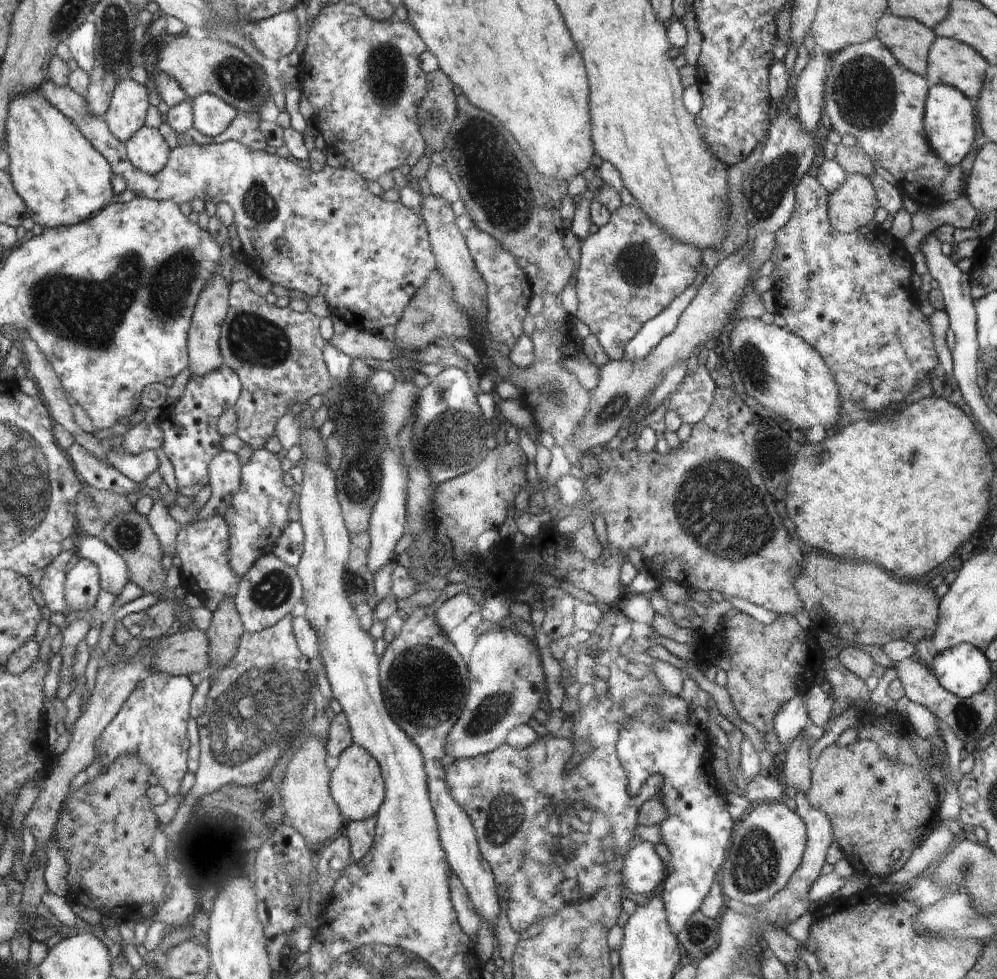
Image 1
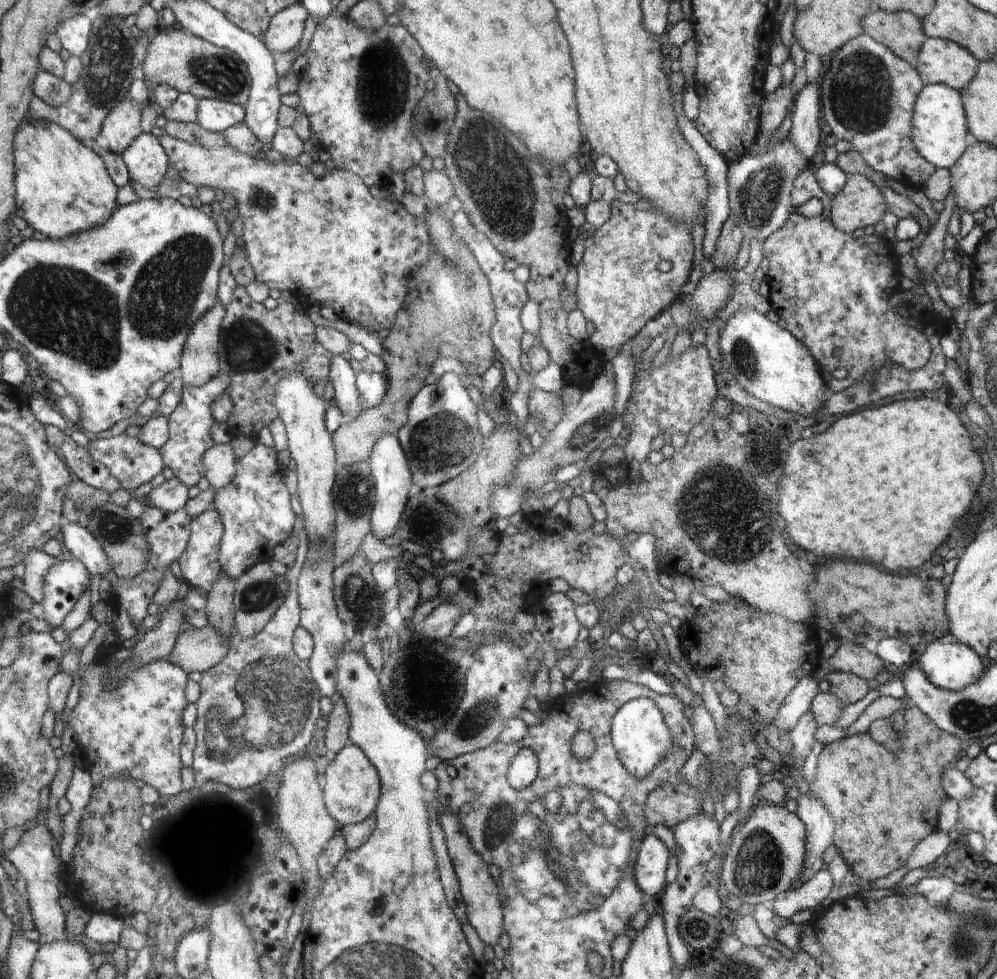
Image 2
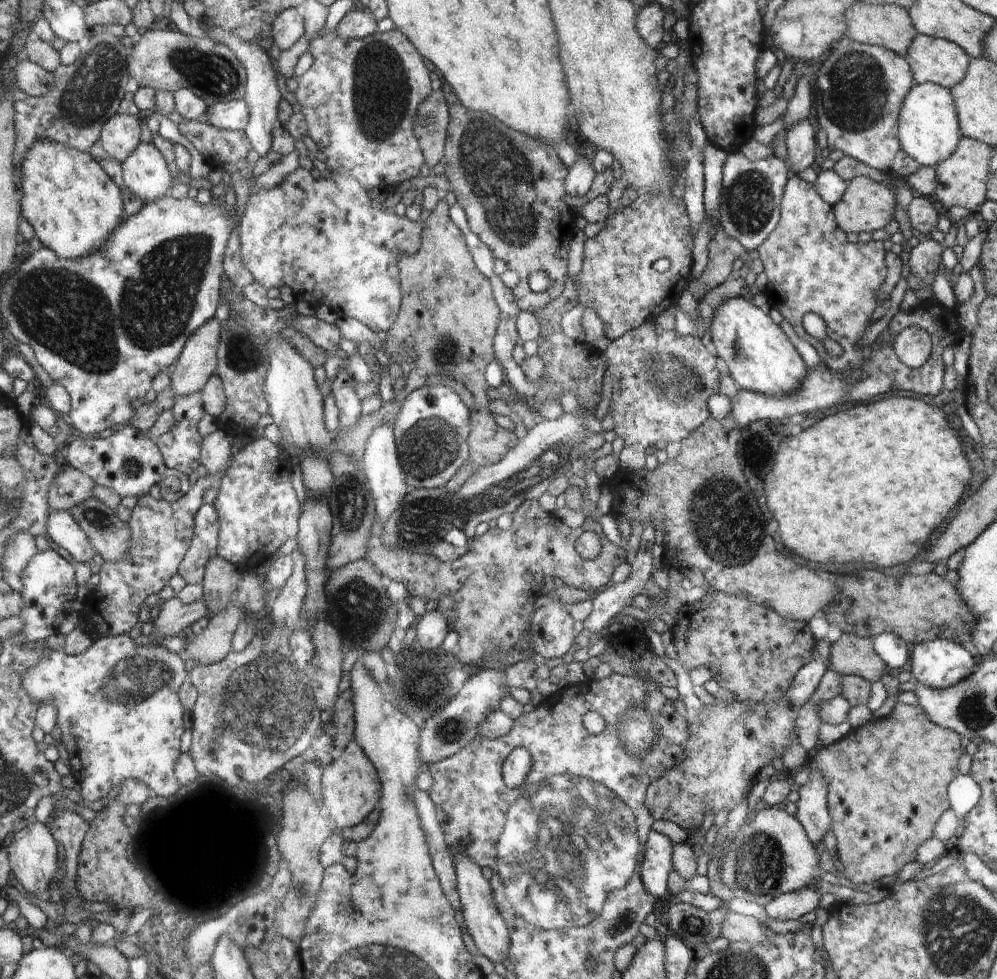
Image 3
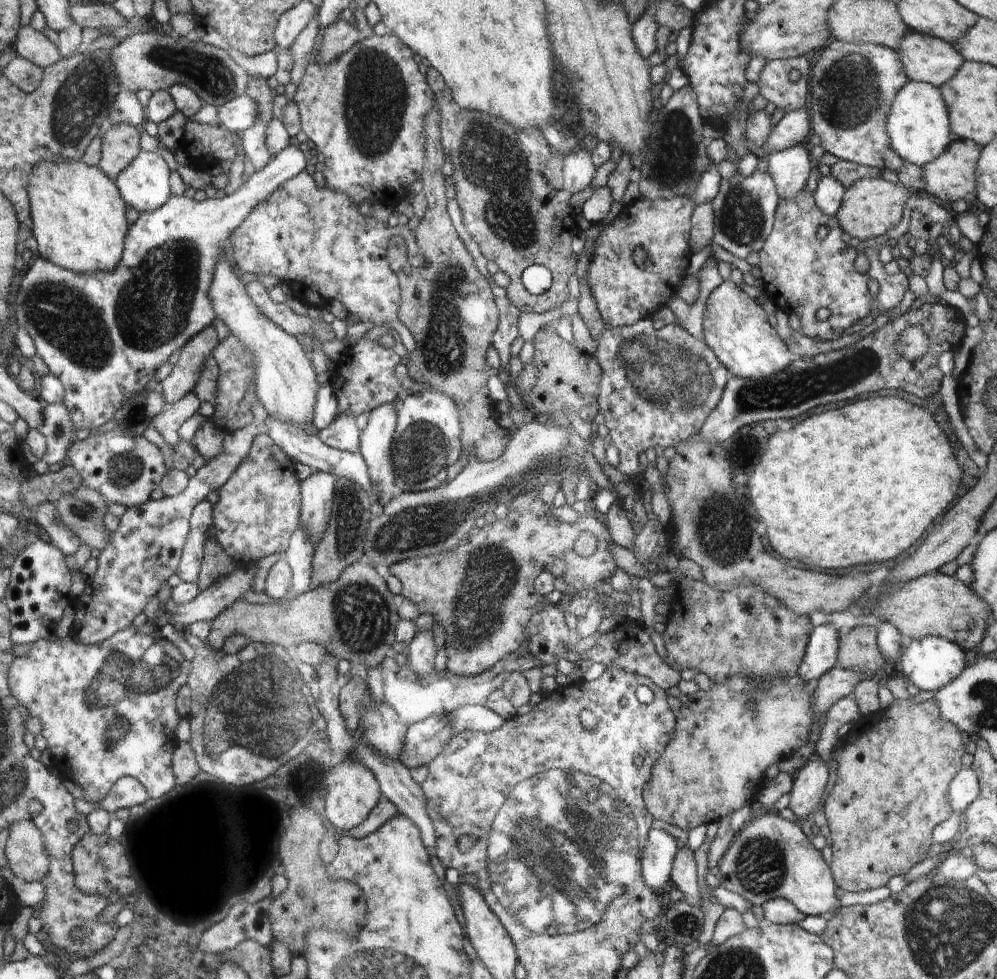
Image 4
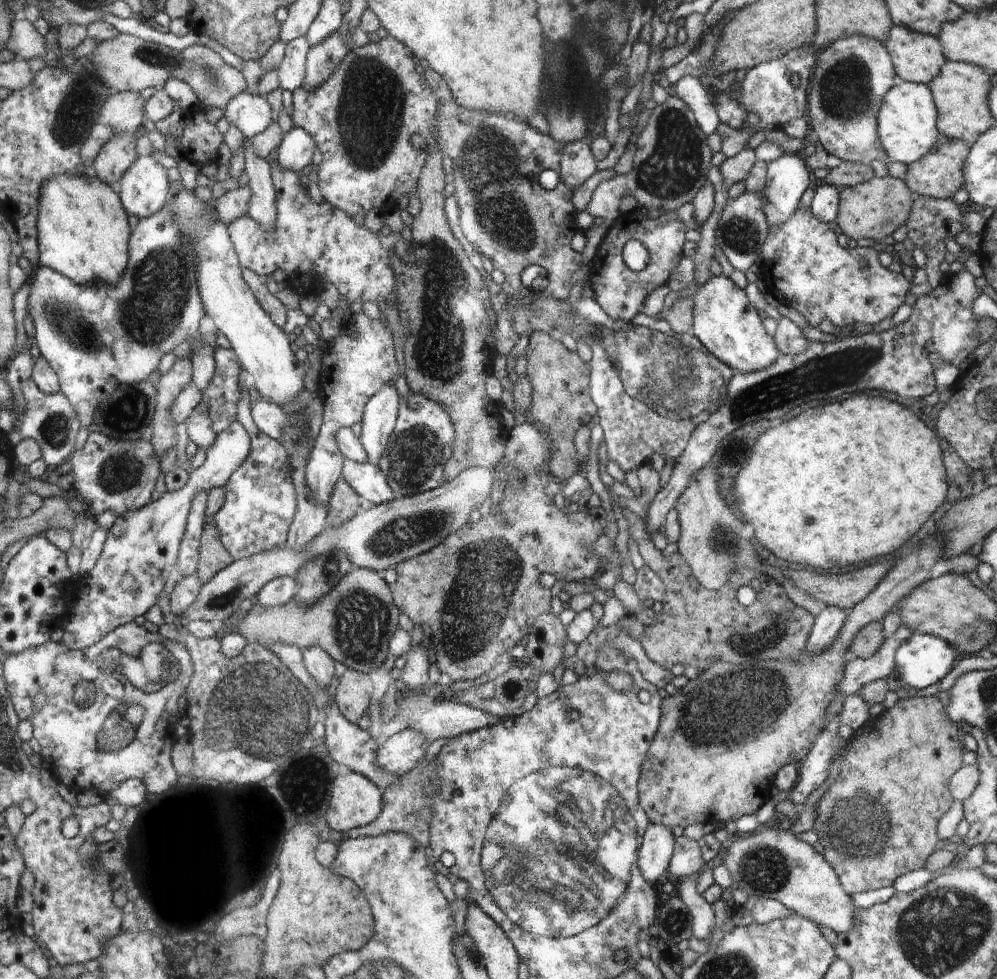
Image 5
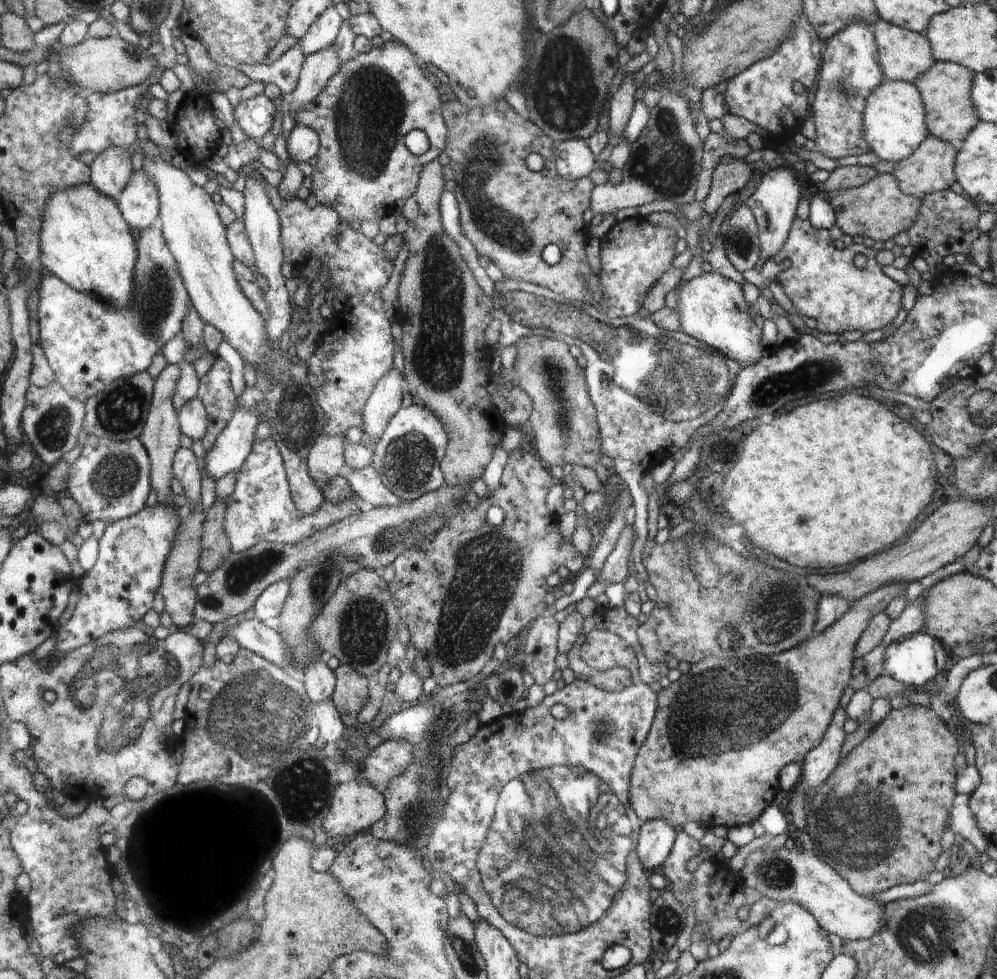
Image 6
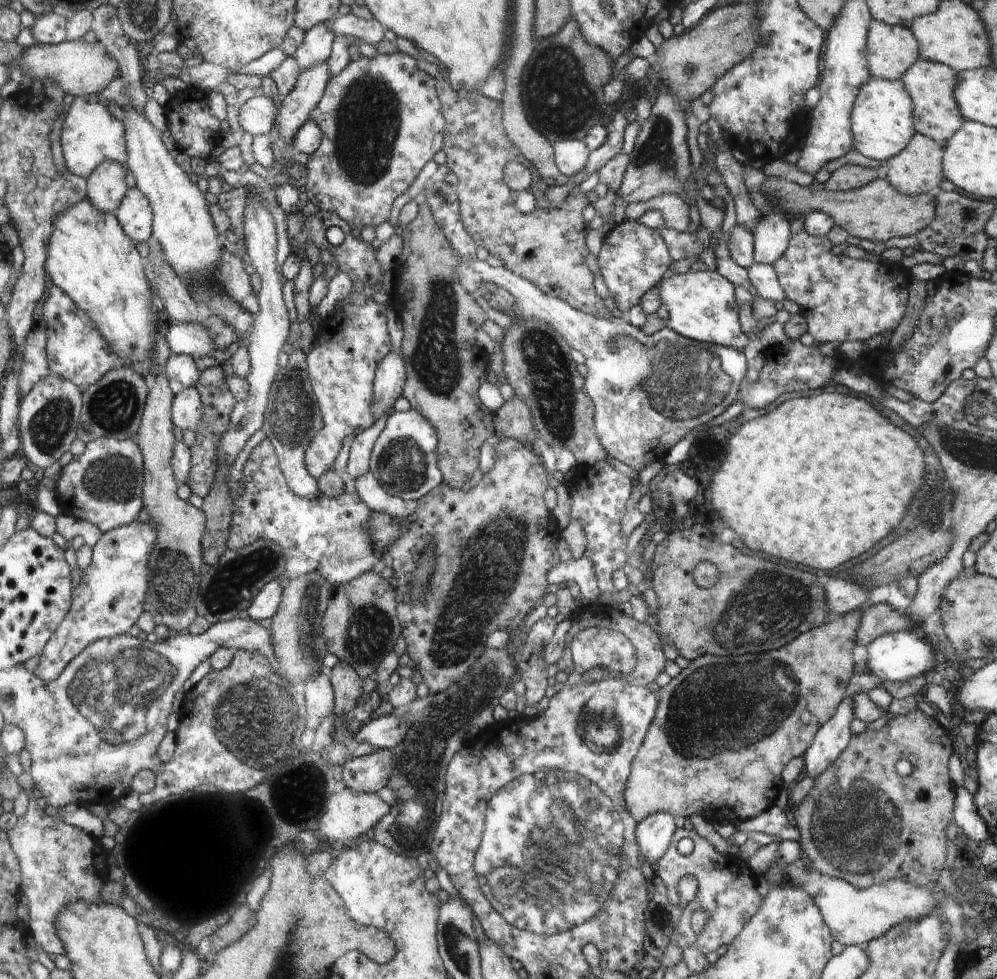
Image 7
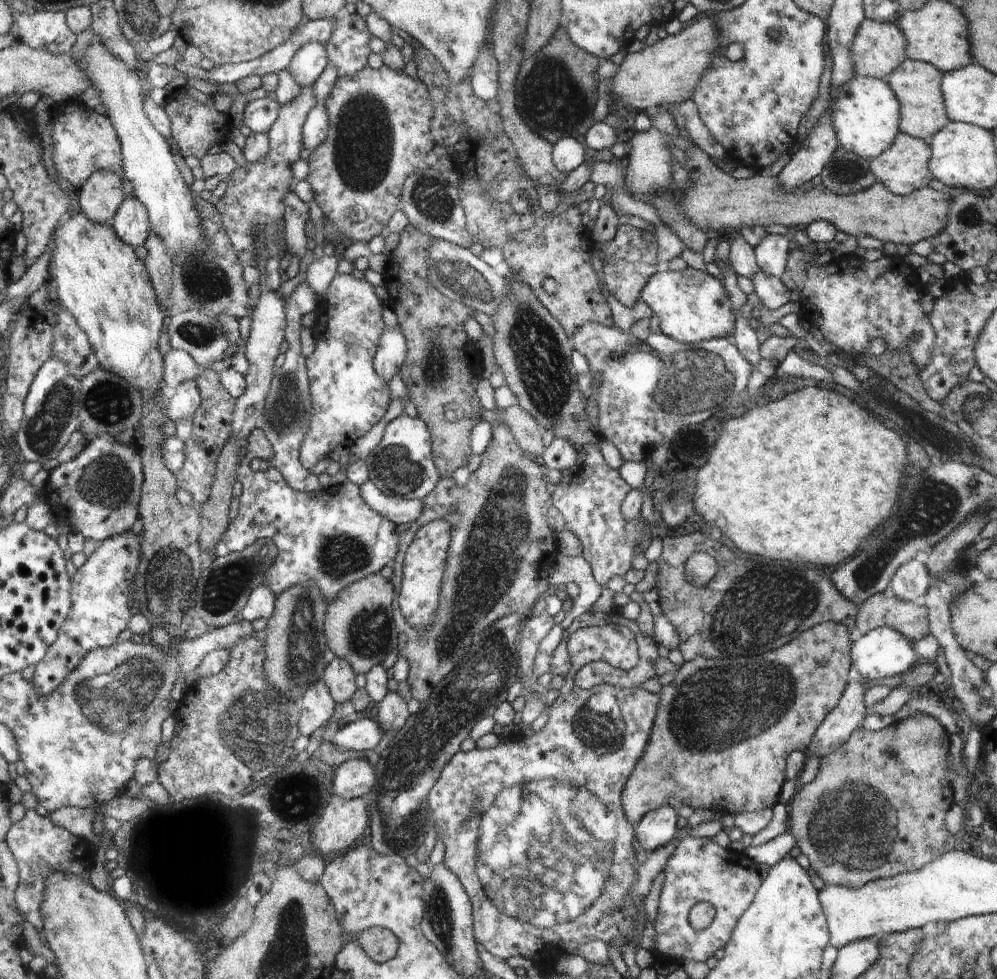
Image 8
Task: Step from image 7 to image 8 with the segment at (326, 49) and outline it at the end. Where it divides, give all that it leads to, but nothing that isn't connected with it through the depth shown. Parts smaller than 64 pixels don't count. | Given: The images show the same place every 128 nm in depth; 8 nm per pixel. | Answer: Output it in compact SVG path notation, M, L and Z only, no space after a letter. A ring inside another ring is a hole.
M308 41L294 53L287 67L302 88L312 85L328 64L326 47L321 42Z

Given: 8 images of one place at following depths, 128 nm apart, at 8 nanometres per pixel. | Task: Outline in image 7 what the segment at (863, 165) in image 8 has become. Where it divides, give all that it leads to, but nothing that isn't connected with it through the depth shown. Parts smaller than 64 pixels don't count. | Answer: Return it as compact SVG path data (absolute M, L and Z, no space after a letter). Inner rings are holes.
M842 164L830 174L828 182L824 183L824 189L846 192L866 186L866 184L873 182L880 175L879 170L868 166Z

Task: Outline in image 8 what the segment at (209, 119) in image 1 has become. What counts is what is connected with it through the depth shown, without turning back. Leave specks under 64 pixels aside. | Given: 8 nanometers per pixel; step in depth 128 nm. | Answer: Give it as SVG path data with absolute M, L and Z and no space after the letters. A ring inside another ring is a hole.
M268 97L251 100L245 110L245 124L252 133L267 134L274 126L280 110L278 101Z

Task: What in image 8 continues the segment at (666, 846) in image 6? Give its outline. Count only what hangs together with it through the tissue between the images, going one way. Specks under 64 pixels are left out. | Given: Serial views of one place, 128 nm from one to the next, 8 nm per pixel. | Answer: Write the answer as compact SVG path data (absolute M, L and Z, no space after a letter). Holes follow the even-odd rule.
M667 806L648 812L642 822L638 822L635 832L637 848L644 848L648 853L667 845L678 832L676 810Z

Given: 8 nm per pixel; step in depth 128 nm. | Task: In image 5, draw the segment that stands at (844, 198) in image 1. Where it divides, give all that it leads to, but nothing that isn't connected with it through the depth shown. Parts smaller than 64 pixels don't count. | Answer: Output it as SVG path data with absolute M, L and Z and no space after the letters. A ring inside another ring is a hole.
M890 175L886 177L872 177L870 180L858 183L853 187L842 188L839 191L839 211L834 222L836 226L843 230L849 238L853 238L859 242L862 239L865 242L874 242L875 240L882 240L886 238L888 234L892 234L900 224L906 222L906 218L909 217L910 209L912 206L913 196L911 195L911 189L907 187L906 180L897 179Z

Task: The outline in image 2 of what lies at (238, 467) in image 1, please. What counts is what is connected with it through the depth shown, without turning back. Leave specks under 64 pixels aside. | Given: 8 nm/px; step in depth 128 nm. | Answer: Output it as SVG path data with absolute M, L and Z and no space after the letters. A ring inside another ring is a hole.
M230 443L216 444L205 456L204 465L206 477L217 492L227 488L228 484L232 484L232 480L236 479L237 458Z

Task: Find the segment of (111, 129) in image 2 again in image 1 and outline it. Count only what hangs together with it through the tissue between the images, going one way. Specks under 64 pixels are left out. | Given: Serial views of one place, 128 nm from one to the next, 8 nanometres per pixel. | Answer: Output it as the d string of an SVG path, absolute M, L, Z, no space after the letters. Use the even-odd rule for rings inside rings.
M130 77L117 86L105 117L112 132L127 143L147 126L147 116L152 105L148 87Z

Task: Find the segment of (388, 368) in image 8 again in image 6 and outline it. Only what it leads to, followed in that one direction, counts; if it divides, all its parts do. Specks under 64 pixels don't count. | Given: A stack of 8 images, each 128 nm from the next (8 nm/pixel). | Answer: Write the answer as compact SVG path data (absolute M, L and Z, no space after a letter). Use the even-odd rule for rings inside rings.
M394 368L386 376L379 380L374 394L368 400L365 412L365 427L362 429L365 434L374 438L376 443L383 432L387 430L394 414L400 410L402 393L406 386L403 381L403 374Z

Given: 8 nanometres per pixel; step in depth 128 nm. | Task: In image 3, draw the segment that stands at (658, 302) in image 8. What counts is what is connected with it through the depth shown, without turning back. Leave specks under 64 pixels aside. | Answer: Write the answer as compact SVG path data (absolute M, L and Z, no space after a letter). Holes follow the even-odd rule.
M744 297L724 300L707 327L718 357L726 363L737 386L766 396L787 396L790 392L799 391L807 379L808 368L782 328L776 326L766 312L746 302Z

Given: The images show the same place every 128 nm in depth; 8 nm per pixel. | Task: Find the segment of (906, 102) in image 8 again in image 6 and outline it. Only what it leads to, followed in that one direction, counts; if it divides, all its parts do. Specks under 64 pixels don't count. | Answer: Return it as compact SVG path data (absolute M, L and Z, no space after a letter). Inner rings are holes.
M936 61L926 74L923 74L914 82L923 95L927 109L927 127L930 129L930 134L955 145L957 150L961 148L964 139L981 121L971 97L974 78L974 72L964 65L950 61Z

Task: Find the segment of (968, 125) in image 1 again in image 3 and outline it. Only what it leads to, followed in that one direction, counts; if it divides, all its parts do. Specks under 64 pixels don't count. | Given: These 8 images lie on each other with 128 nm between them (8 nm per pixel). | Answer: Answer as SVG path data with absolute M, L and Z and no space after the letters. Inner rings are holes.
M916 83L904 100L899 115L899 142L903 152L924 167L943 163L962 142L958 106L950 90L934 83Z

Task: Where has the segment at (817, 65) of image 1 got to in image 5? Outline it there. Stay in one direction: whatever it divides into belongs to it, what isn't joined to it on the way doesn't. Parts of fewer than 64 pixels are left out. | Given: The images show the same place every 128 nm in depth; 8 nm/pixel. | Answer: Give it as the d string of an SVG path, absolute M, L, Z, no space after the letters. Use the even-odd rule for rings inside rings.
M784 153L767 163L766 183L761 190L762 210L769 231L780 227L795 214L798 202L808 184L808 168L796 153Z

